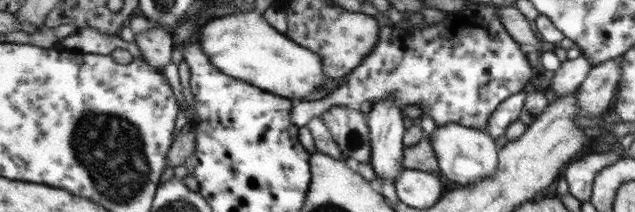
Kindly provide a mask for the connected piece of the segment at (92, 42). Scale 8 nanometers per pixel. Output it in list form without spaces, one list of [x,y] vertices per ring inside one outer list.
[[[91,26],[78,29],[60,43],[70,47],[70,49],[78,49],[79,52],[100,53],[100,55],[108,55],[115,49],[122,48],[127,49],[134,58],[143,59],[136,42],[126,42],[119,35],[108,35]]]

